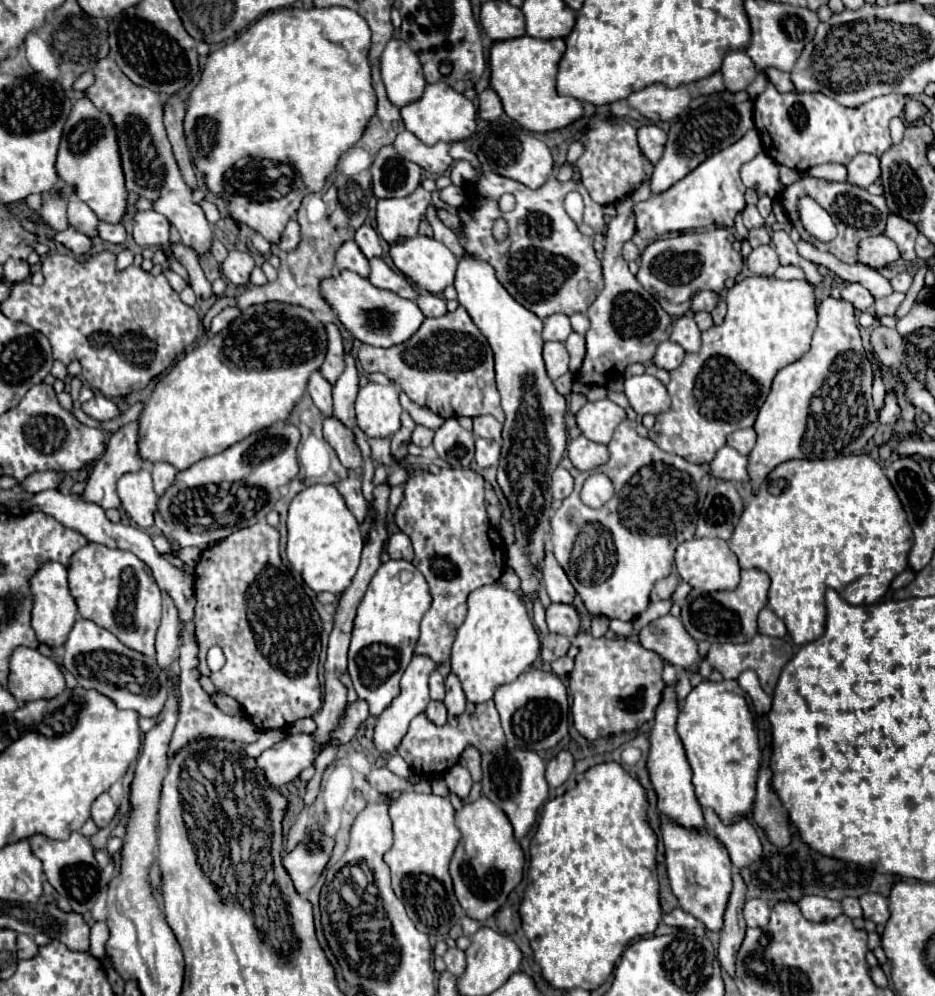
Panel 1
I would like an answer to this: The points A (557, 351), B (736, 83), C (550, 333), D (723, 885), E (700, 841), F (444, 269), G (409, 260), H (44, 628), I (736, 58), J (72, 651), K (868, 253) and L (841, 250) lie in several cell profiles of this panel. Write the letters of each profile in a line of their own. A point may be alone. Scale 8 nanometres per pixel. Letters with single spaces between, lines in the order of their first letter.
A
B I
C
D E
F G
H
J
K
L

